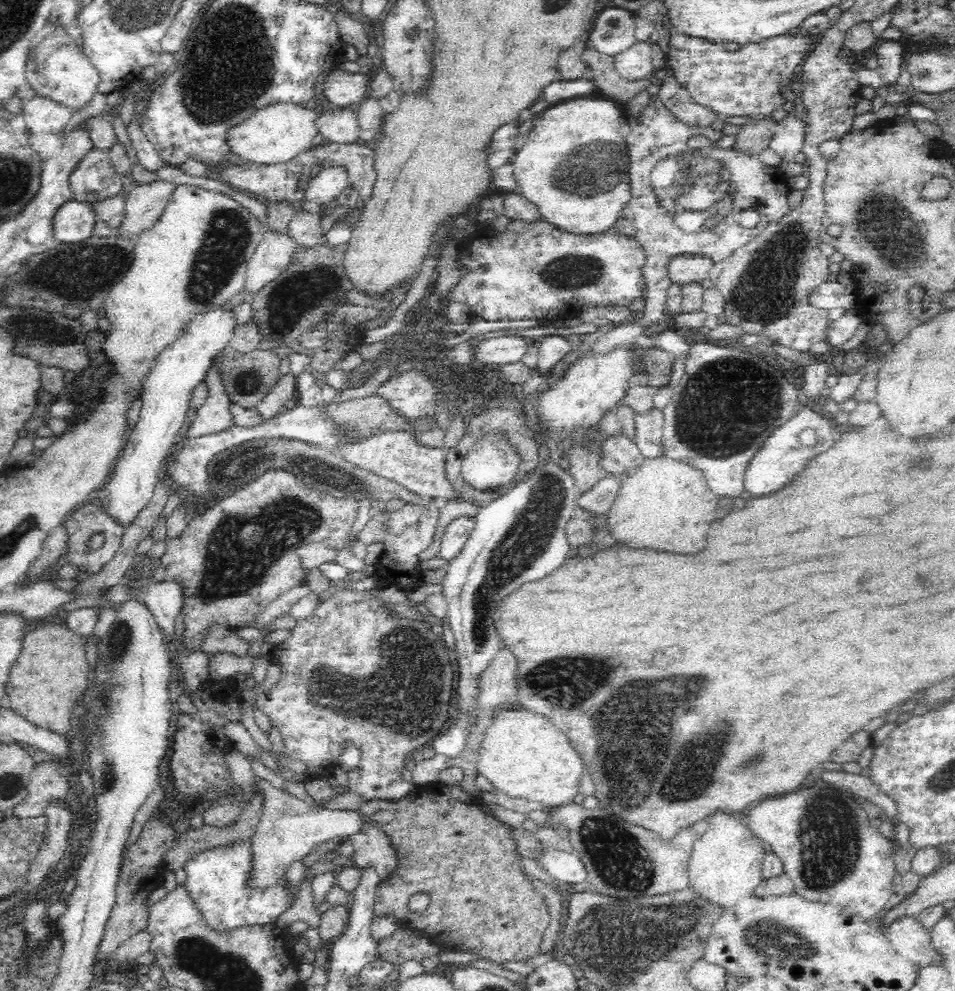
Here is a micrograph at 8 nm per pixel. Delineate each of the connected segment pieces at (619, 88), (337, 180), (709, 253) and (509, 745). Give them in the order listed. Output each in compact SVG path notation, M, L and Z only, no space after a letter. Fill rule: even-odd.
M587 45L580 54L582 62L589 66L594 73L595 87L602 92L604 98L611 99L618 104L627 106L630 98L645 90L651 84L647 79L640 80L624 80L622 76L617 73L614 66L613 56L602 54Z
M342 165L324 170L316 178L310 180L305 190L305 201L320 205L334 201L349 185L348 171Z
M661 100L652 102L652 104L649 104L649 103L646 104L646 108L644 108L644 110L642 110L642 112L640 112L640 114L638 114L638 116L634 116L632 118L629 118L629 119L627 119L626 122L627 122L627 124L630 124L630 132L631 132L631 134L628 136L628 138L626 138L625 142L626 142L626 145L627 145L627 156L629 157L629 178L630 178L629 183L630 183L630 186L632 187L632 202L630 204L628 204L628 208L624 208L622 214L626 217L626 220L630 221L634 225L634 228L636 229L636 232L637 232L634 237L638 241L638 243L640 243L640 246L644 249L644 251L646 251L646 260L644 262L644 267L641 269L642 279L645 281L644 282L643 297L644 297L644 304L646 304L646 306L644 308L644 311L639 313L638 315L636 315L634 317L634 320L632 320L632 322L630 321L630 322L626 322L625 324L620 324L620 325L608 327L606 329L606 333L602 337L597 339L595 341L595 343L592 344L590 347L586 347L584 349L584 351L585 351L586 349L589 348L589 352L592 352L592 354L607 354L607 352L610 352L610 350L612 350L612 348L616 348L616 346L623 347L624 345L629 344L630 341L633 341L635 338L640 337L640 335L642 335L642 332L643 332L645 326L652 326L652 324L654 324L657 320L660 320L664 316L667 316L667 312L666 312L666 308L665 308L665 304L666 304L666 300L667 300L666 292L667 292L668 286L671 284L671 281L668 279L668 268L669 268L668 263L674 257L677 257L677 256L680 256L680 255L700 255L700 256L707 256L708 258L711 258L716 263L720 262L721 260L728 258L736 249L742 248L749 240L756 238L756 236L758 236L764 230L764 228L766 228L768 226L768 224L778 223L779 220L783 216L786 216L786 214L791 212L791 210L789 208L789 202L787 201L788 196L790 194L790 189L789 189L787 182L786 182L787 179L784 177L784 174L780 171L780 169L770 167L770 166L765 166L762 162L760 162L760 160L757 156L754 156L751 153L744 153L742 151L738 151L738 149L723 150L722 148L716 148L716 146L712 146L714 144L714 142L716 142L717 140L720 140L720 138L722 138L722 136L723 136L722 132L716 132L716 130L712 130L711 126L706 126L706 127L690 126L689 124L686 124L686 123L682 122L681 120L678 120L677 116L674 116L665 107L665 104ZM748 209L755 210L756 212L758 212L759 217L760 217L760 220L758 221L757 225L755 227L749 228L749 229L747 229L746 227L742 227L742 225L740 225L737 221L738 214L740 214L740 212L742 212L742 210L748 210Z
M506 710L506 712L500 712L494 720L492 720L492 726L489 726L484 733L482 744L480 746L480 754L477 761L477 770L479 770L479 774L483 775L486 779L488 779L498 791L496 792L481 792L483 794L502 794L502 796L506 796L508 800L516 800L516 810L514 810L514 806L512 808L506 808L513 811L521 812L526 814L529 810L543 809L545 805L548 806L562 806L568 805L572 803L572 798L576 796L580 792L580 776L582 776L582 772L586 773L584 763L581 760L578 752L570 746L570 742L568 742L568 738L562 734L562 732L556 732L554 730L554 726L544 718L544 716L538 716L538 714L530 714L530 712L526 712L526 710Z

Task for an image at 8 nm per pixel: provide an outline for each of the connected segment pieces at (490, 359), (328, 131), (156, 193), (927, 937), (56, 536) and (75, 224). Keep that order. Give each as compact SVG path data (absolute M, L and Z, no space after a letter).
M513 335L483 339L473 343L474 361L482 364L506 365L522 361L532 341Z
M350 107L328 109L317 117L315 123L326 144L354 144L359 138L357 113Z
M152 180L146 184L130 183L125 196L125 217L119 234L135 239L144 229L150 228L164 213L178 184L170 180Z
M900 916L888 924L879 925L893 948L906 960L912 960L921 969L938 960L932 949L931 931L914 916Z
M63 523L58 524L56 528L52 528L43 542L40 556L32 562L31 567L28 569L26 578L35 578L35 580L42 578L48 572L48 567L67 552L68 537L68 531Z
M75 199L64 203L54 217L53 231L56 242L82 242L93 235L95 220L94 208Z

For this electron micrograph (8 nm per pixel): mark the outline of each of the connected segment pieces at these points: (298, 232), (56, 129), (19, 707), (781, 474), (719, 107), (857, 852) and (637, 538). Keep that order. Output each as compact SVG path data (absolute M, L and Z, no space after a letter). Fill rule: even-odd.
M302 208L298 209L288 226L287 234L296 245L313 247L324 240L324 231L320 225L319 214L310 213Z
M34 96L24 104L27 133L62 134L71 116L72 111L49 98Z
M66 624L32 625L24 636L20 657L11 666L6 696L8 706L36 726L56 734L71 734L75 704L88 686L87 642L88 637L72 632Z
M801 400L799 407L788 419L766 438L760 450L750 458L744 472L744 486L746 486L748 494L762 496L762 494L780 490L784 484L788 484L788 480L792 480L792 476L796 476L796 472L800 472L800 468L804 468L804 464L812 456L826 452L836 442L839 430L834 420L822 417L818 412L809 408L804 400ZM808 428L815 430L818 438L816 446L803 446L798 439L798 434Z
M674 33L669 38L668 62L673 69L673 80L678 81L702 106L709 106L719 116L762 120L773 117L773 111L782 108L781 87L790 88L794 70L802 65L818 38L784 34L728 51L706 39Z
M818 784L816 786L810 786L809 788L796 789L788 793L774 795L774 798L770 798L770 800L762 800L756 808L750 807L747 827L757 836L757 838L761 838L763 842L768 842L771 846L771 852L780 857L784 873L786 873L788 878L792 881L793 893L798 894L802 899L808 901L832 903L834 906L842 906L842 908L847 908L850 912L866 919L872 917L881 918L885 912L883 907L888 903L892 895L892 879L895 876L895 865L892 854L894 845L893 840L887 839L879 831L878 827L870 826L870 819L862 807L863 802L854 798L850 792L845 792L834 786Z
M663 454L658 458L644 458L644 462L623 480L607 512L607 526L611 536L624 544L632 544L632 548L644 546L688 554L704 548L708 524L716 518L716 508L718 498L708 488L702 472Z

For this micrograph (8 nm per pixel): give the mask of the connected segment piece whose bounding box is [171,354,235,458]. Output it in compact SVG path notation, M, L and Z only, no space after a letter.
M223 354L217 356L212 368L207 372L205 383L207 384L208 397L204 404L197 410L196 420L185 433L184 438L173 446L171 455L176 458L176 454L184 449L185 442L193 438L200 438L211 434L218 434L235 425L230 407L230 399L224 393L224 385L218 377L218 364Z

